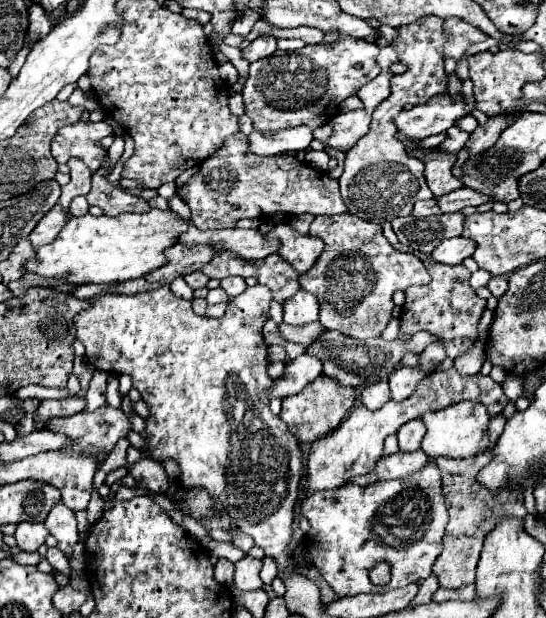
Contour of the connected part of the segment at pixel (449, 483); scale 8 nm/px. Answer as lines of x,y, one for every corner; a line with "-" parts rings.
486,450
470,458
460,458
460,460
436,458
436,464
442,476
442,494
444,494
448,514
450,514
450,522
444,534
444,550
432,568
442,588
460,588
464,584
474,582
476,564
478,564
484,536
496,526
500,516
524,518
528,514
524,508
522,486
510,486
510,490
498,490
498,494
490,494
488,490
482,490
478,482
474,482
474,474
478,474
478,470
482,470
482,466
490,462
490,458
494,458
492,450

